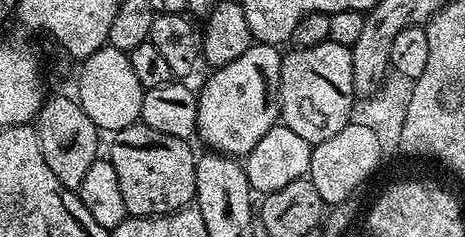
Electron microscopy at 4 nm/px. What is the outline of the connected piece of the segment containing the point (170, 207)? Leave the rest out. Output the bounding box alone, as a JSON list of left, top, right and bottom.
[108,123,196,217]

